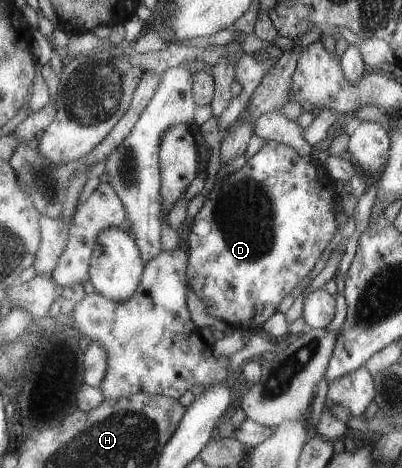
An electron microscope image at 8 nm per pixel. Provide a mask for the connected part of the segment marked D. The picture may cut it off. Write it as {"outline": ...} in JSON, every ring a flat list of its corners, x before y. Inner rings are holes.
{"outline":[[265,141,263,146,256,152,246,163,234,173,218,179,201,207,200,211,195,215,191,232,189,233,188,245,190,245,191,259,189,260,189,283,190,289,196,293,200,301,203,302,207,313,212,317,217,317,233,329,242,329,246,332,254,328,264,325,264,321,276,311,276,305,280,303,280,299,290,293,290,289,304,277,308,275,308,271,314,267,314,263,318,261,320,253,326,249,326,245,330,243,330,239,334,237,334,189,332,185,328,185,328,175,322,171,320,165,310,163,308,158,298,155,298,152,289,145,279,144,275,141]]}

